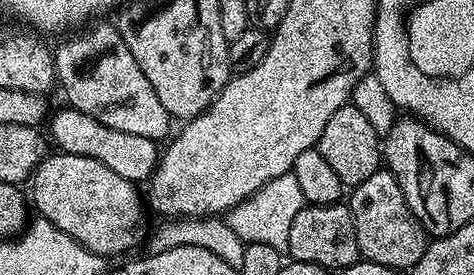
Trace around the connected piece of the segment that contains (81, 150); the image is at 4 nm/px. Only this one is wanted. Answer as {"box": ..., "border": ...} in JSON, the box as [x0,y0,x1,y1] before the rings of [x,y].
{"box":[47,106,159,182],"border":[[[68,106],[62,108],[62,112],[54,111],[47,120],[48,139],[54,145],[57,143],[56,147],[60,151],[79,154],[83,158],[95,158],[95,162],[103,162],[103,166],[107,166],[107,170],[115,170],[115,174],[119,174],[119,178],[145,182],[152,177],[159,159],[158,141],[142,138],[140,134],[127,134],[123,130],[115,130],[111,126],[103,126],[103,122],[95,122],[95,118],[91,118],[91,114],[83,114],[74,108]]]}

